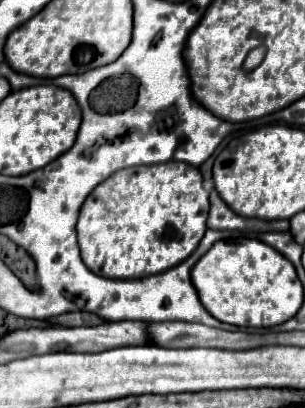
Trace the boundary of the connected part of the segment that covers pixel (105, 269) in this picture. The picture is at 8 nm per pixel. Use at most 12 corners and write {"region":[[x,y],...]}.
{"region":[[189,163],[127,167],[85,199],[77,241],[101,277],[185,261],[209,193]]}

